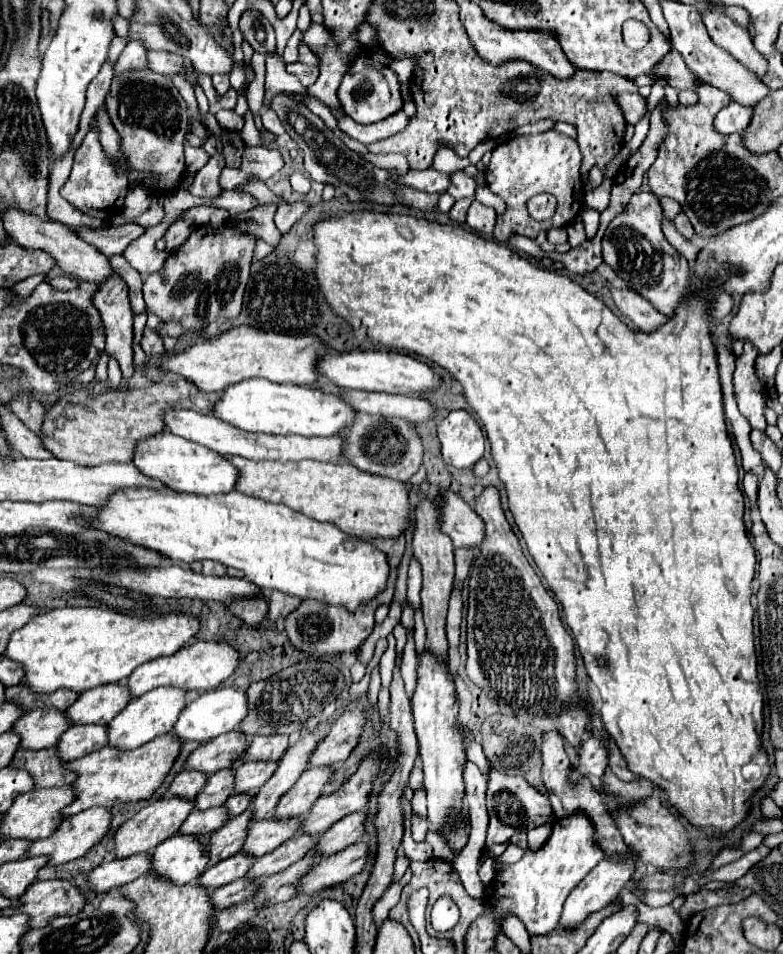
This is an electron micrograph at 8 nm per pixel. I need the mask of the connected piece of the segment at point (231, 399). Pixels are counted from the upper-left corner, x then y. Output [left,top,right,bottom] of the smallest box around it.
[214,378,356,436]

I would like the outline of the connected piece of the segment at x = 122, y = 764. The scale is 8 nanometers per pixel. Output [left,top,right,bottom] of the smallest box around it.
[62,734,180,816]

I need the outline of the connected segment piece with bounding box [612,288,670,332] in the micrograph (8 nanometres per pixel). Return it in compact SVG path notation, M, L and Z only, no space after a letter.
M612 288L612 300L620 308L620 312L624 312L642 332L654 332L670 320L666 314L660 314L646 298L630 288Z

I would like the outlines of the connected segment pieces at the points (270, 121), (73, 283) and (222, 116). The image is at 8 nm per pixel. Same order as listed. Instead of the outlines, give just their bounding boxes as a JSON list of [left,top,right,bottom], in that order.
[[262,110,286,136],[50,276,80,290],[215,110,244,131]]

